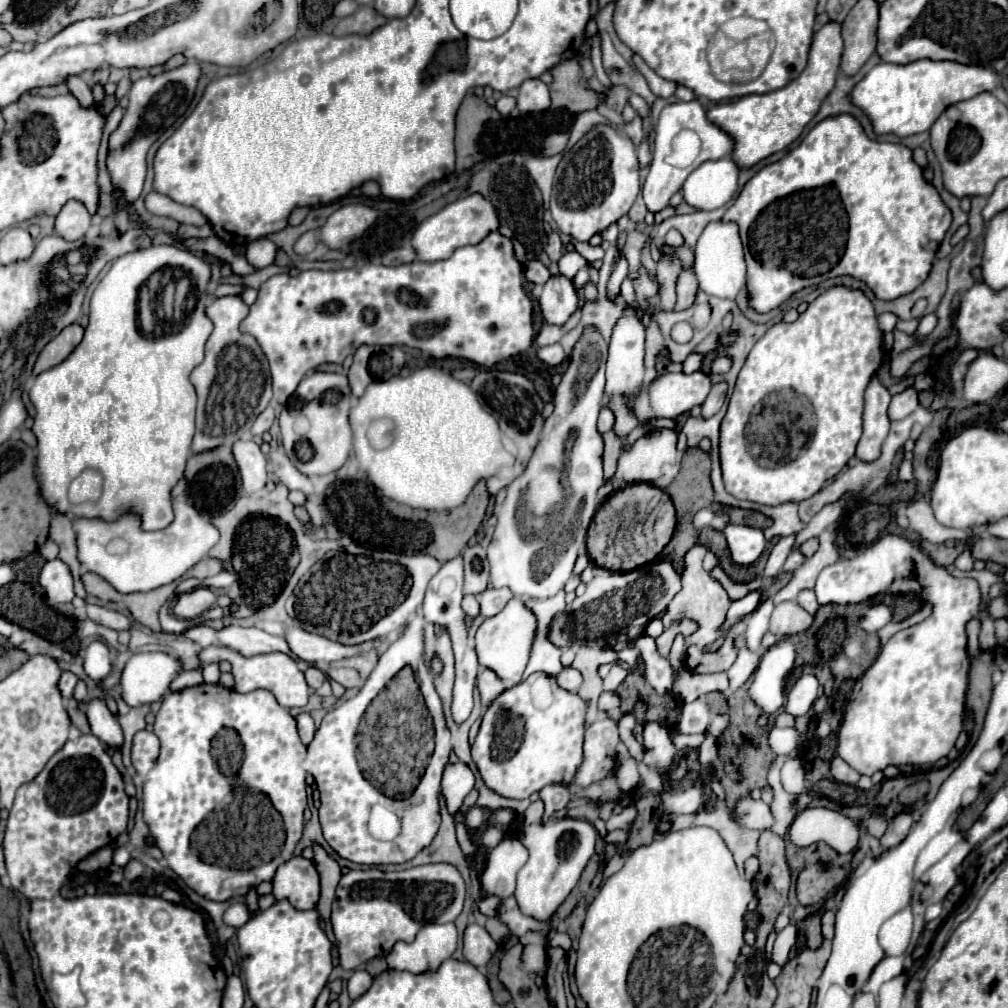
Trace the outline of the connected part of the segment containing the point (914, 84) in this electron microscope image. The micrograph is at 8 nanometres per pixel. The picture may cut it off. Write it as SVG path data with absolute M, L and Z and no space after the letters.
M916 60L910 64L876 64L850 92L854 106L870 118L876 134L896 134L900 138L930 130L936 118L950 106L980 92L992 92L1000 84L1000 74L982 66L964 66L958 62Z

